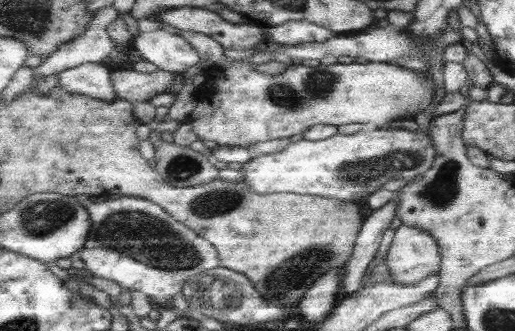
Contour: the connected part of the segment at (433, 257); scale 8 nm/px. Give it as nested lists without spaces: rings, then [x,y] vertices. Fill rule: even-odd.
[[[395,223],[392,240],[390,241],[386,254],[383,257],[386,270],[390,271],[389,282],[411,285],[412,283],[437,272],[439,260],[439,250],[431,235],[425,233],[422,229],[407,227],[406,225]]]

